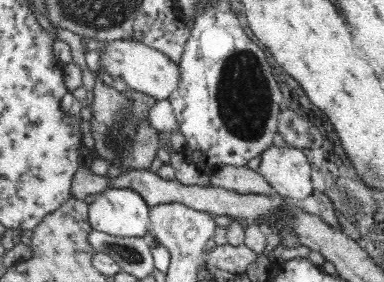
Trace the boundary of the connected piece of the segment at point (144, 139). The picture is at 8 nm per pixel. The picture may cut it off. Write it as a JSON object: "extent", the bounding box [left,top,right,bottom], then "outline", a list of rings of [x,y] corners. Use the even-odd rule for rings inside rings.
{"extent":[92,78,161,171],"outline":[[[96,78],[94,86],[94,98],[92,105],[92,138],[94,139],[94,149],[92,154],[106,161],[108,165],[118,164],[122,171],[134,169],[148,169],[154,158],[157,156],[161,144],[159,143],[159,131],[155,130],[149,122],[149,111],[156,105],[154,97],[148,97],[146,94],[140,94],[134,90],[127,89],[126,92],[118,92],[112,86],[106,86],[102,78]]]}

